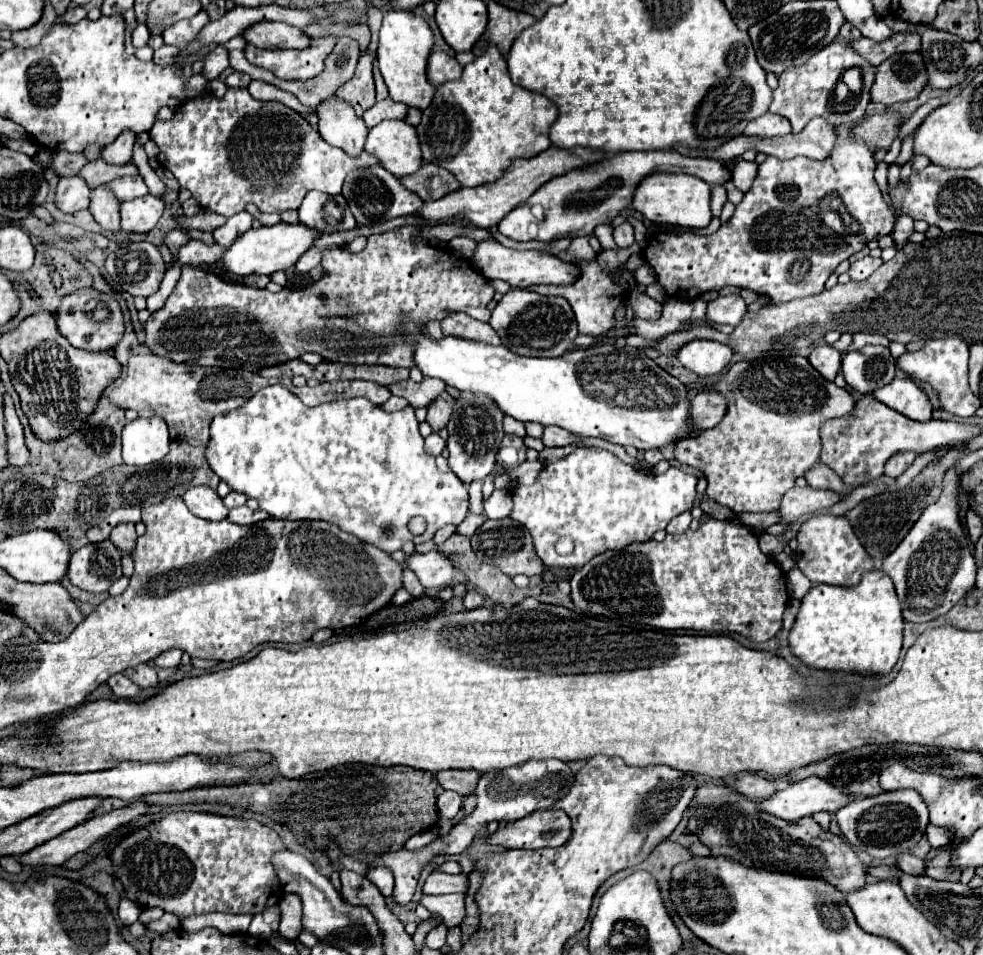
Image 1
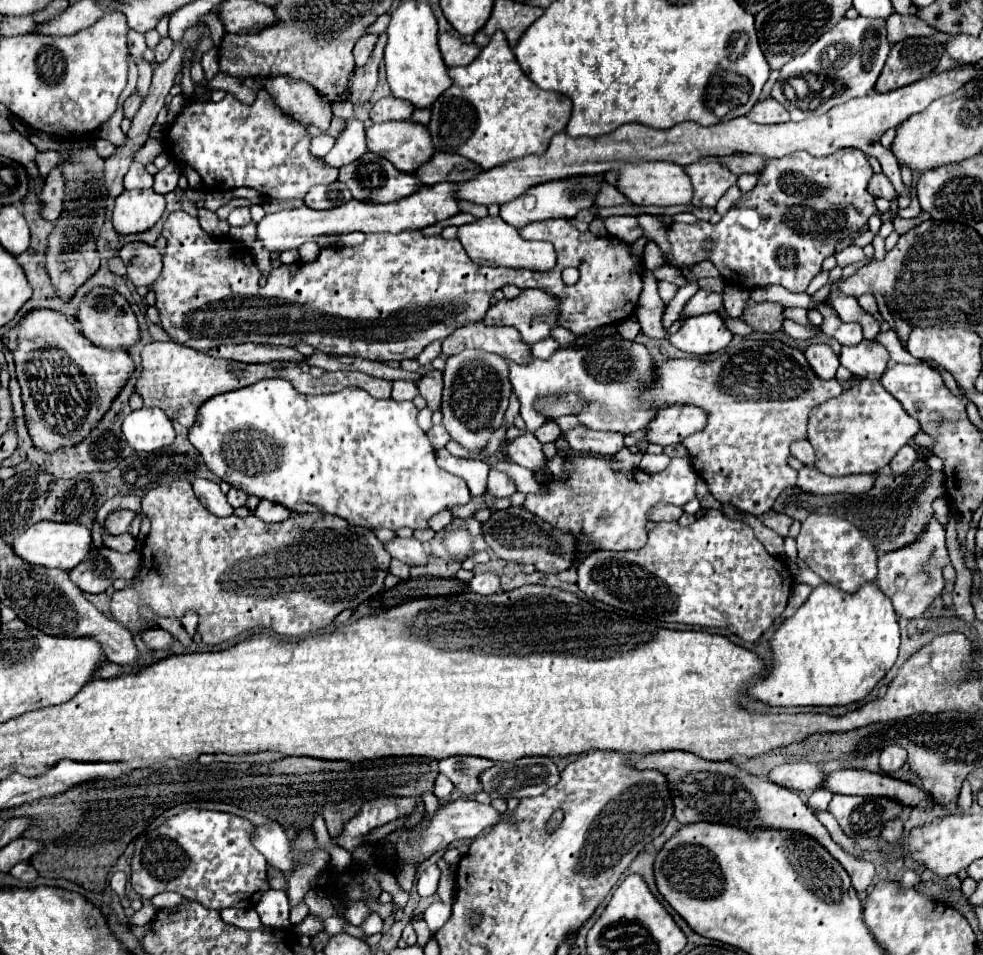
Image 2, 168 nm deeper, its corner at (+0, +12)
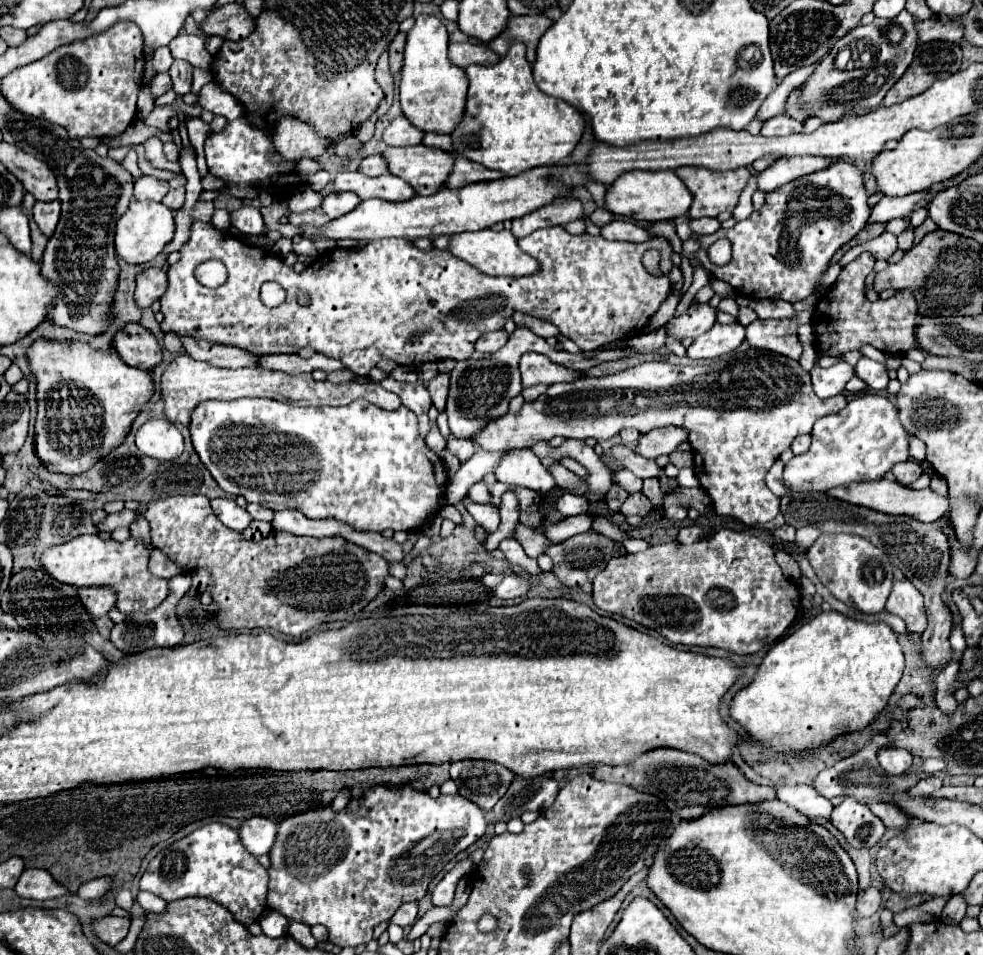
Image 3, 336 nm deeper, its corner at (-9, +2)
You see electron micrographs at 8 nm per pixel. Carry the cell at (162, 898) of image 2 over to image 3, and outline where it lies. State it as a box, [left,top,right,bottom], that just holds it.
[137,891,165,911]

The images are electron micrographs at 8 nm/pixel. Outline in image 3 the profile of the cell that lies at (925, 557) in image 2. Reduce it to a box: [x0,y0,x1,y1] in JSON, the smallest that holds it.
[885,579,927,635]

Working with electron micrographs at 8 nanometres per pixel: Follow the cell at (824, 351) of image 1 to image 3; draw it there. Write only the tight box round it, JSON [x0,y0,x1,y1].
[811,361,853,399]

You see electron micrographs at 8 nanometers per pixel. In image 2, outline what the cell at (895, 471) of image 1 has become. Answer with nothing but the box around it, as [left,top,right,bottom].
[890,445,918,473]

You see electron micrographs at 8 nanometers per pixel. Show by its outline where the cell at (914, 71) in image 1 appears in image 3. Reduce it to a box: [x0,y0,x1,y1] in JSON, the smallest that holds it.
[883,41,961,105]

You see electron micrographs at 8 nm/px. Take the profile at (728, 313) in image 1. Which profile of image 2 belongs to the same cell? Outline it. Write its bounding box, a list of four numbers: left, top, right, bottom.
[684,291,722,317]

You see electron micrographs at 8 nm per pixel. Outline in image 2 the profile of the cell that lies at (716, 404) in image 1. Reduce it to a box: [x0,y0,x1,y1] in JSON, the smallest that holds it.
[648,405,708,447]

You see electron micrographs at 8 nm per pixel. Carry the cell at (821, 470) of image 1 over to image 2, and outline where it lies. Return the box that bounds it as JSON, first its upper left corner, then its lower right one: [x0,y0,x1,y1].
[792,441,816,465]

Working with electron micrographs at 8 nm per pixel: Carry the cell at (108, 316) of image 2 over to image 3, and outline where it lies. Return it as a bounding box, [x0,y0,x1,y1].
[113,325,163,371]

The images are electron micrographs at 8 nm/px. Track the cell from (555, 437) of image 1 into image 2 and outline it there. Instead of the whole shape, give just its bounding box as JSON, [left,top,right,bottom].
[560,425,624,457]

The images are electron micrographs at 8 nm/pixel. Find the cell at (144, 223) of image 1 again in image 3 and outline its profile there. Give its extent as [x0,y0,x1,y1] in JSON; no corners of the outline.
[115,199,175,265]

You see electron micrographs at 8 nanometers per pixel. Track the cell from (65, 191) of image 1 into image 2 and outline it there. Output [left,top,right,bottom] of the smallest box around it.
[40,167,66,221]

